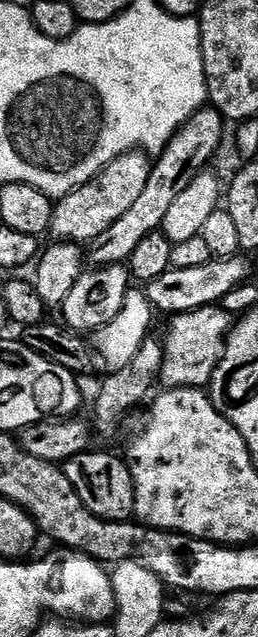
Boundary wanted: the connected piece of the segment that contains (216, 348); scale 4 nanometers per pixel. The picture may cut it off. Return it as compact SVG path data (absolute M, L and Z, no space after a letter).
M220 305L201 307L195 311L185 311L169 320L170 328L164 338L164 361L160 383L163 388L196 387L206 389L210 386L212 373L222 359L226 339L230 336L232 316Z

